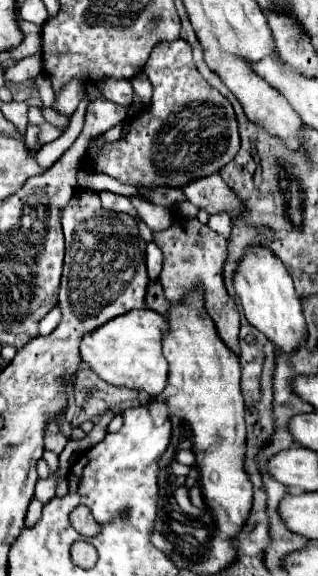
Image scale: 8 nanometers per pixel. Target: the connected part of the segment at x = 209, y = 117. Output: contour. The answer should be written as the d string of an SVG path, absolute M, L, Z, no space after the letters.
M184 39L160 41L150 53L144 73L154 87L152 105L132 119L126 139L106 143L96 159L86 163L86 169L106 173L128 185L182 187L232 161L240 149L234 109L196 69L190 43Z

